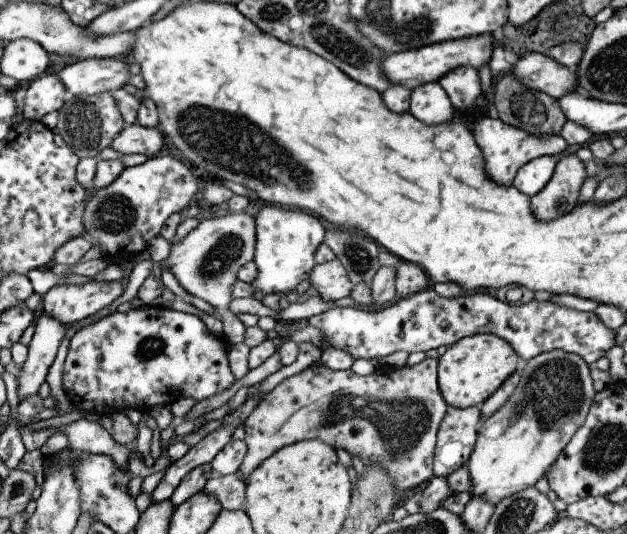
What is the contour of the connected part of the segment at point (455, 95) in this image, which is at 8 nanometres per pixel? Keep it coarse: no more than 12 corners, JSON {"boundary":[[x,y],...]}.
{"boundary":[[457,67],[438,80],[456,113],[480,95],[477,71]]}

